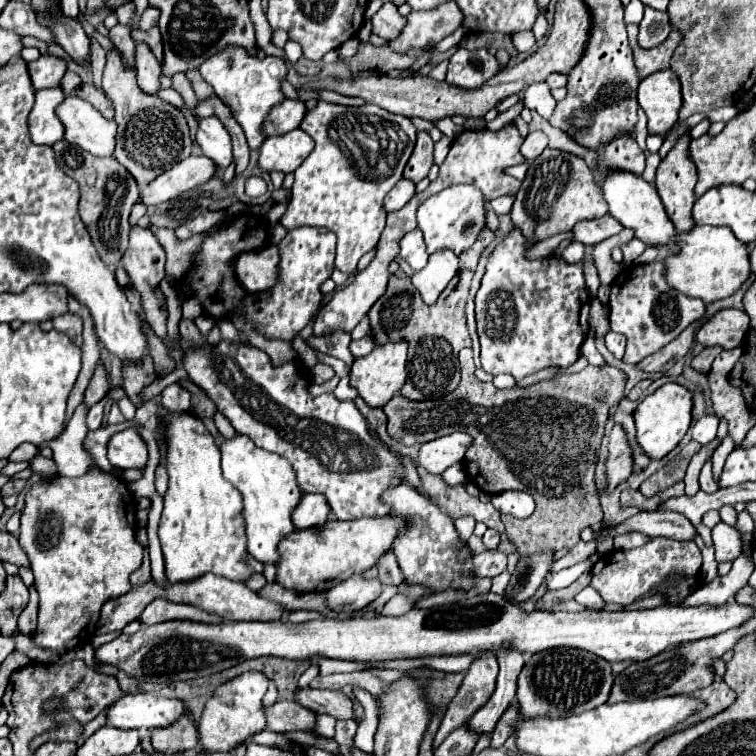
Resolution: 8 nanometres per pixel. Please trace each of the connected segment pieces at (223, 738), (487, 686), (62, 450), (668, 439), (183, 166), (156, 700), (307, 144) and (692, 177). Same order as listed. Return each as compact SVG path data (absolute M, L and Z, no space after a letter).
M249 670L229 682L215 688L213 696L207 700L203 716L199 720L199 740L203 750L233 750L237 744L247 742L255 732L265 730L265 716L261 698L267 692L267 676L259 670Z
M481 654L471 664L455 698L447 706L443 722L433 740L433 748L437 748L455 728L467 724L467 718L471 718L471 714L475 714L475 710L479 710L479 706L483 706L483 702L491 698L491 694L495 692L497 674L499 666L493 654Z
M81 404L69 420L65 432L49 442L49 448L53 450L53 460L61 476L81 476L91 464L95 464L93 458L81 446L83 436L89 432L85 426L85 416L87 414Z
M675 382L663 384L653 394L643 398L643 402L633 412L637 426L637 444L651 460L665 458L685 436L691 424L691 392Z
M191 154L177 166L173 166L169 172L157 176L153 182L149 182L141 190L141 202L147 206L155 206L159 202L167 202L191 188L203 186L215 176L215 162L205 156Z
M125 694L107 706L107 724L113 728L157 728L169 726L185 712L185 704L177 698L155 694Z
M303 130L267 138L259 148L259 168L265 172L293 172L313 150L313 138Z
M689 132L681 134L677 138L675 146L671 148L671 152L661 160L661 164L657 168L657 176L655 176L655 188L657 188L657 192L661 196L665 212L669 216L669 220L673 222L675 230L679 230L679 232L691 230L695 226L693 218L691 218L691 208L693 208L693 202L695 202L693 188L695 188L695 182L697 182L697 166L689 156L689 144L691 144Z

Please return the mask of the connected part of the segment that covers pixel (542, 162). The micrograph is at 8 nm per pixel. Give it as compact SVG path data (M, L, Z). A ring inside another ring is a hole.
M547 148L539 158L529 162L527 176L511 210L511 220L523 230L525 236L531 236L539 242L553 234L571 230L581 220L601 218L605 214L607 204L603 202L593 172L585 160L569 152Z

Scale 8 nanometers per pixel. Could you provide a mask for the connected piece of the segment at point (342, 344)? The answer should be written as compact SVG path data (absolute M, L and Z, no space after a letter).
M333 332L329 336L323 336L323 338L315 338L311 336L309 338L309 346L323 352L323 354L329 354L329 356L335 356L339 360L343 360L347 366L353 364L353 354L349 350L349 342L351 342L351 336L345 334L345 332Z

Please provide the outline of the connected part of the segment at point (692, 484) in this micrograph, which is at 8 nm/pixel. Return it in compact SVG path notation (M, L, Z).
M713 440L713 444L709 446L703 446L695 458L691 458L691 464L687 468L687 474L685 474L685 494L687 496L695 496L699 492L699 472L701 472L701 466L705 464L705 460L713 454L713 450L719 446L717 440Z

